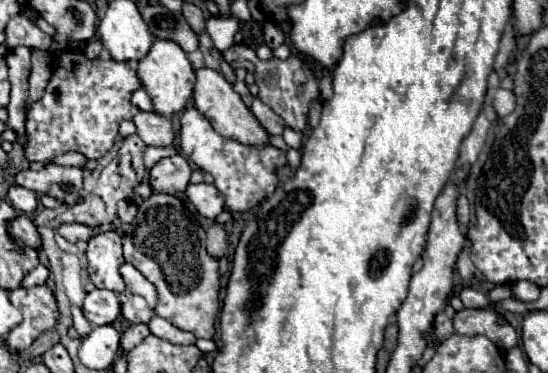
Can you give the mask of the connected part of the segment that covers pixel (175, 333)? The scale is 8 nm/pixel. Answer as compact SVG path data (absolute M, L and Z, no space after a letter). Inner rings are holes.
M153 315L149 321L149 329L155 337L167 339L167 341L175 341L177 345L189 345L195 343L195 335L193 333L183 333L181 329L175 329L169 321L163 321L159 315Z

